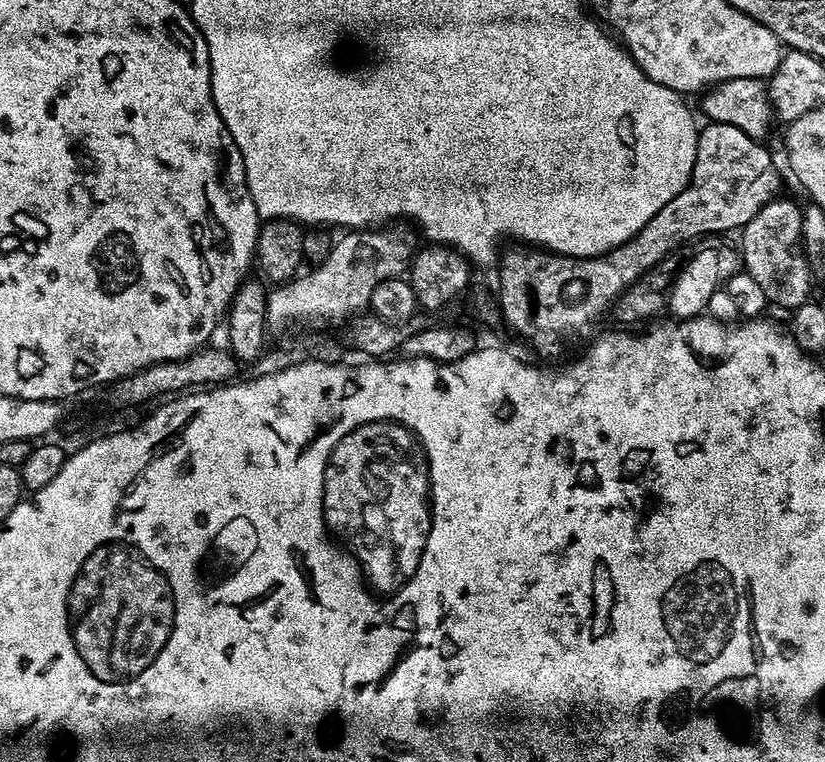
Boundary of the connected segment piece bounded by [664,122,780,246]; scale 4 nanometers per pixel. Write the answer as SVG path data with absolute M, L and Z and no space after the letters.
M708 122L699 129L696 137L696 161L688 185L670 202L664 212L684 215L684 232L676 236L675 243L690 245L713 234L726 234L740 230L748 224L763 207L774 200L780 188L780 176L772 156L759 140L748 139L740 128L729 124Z

